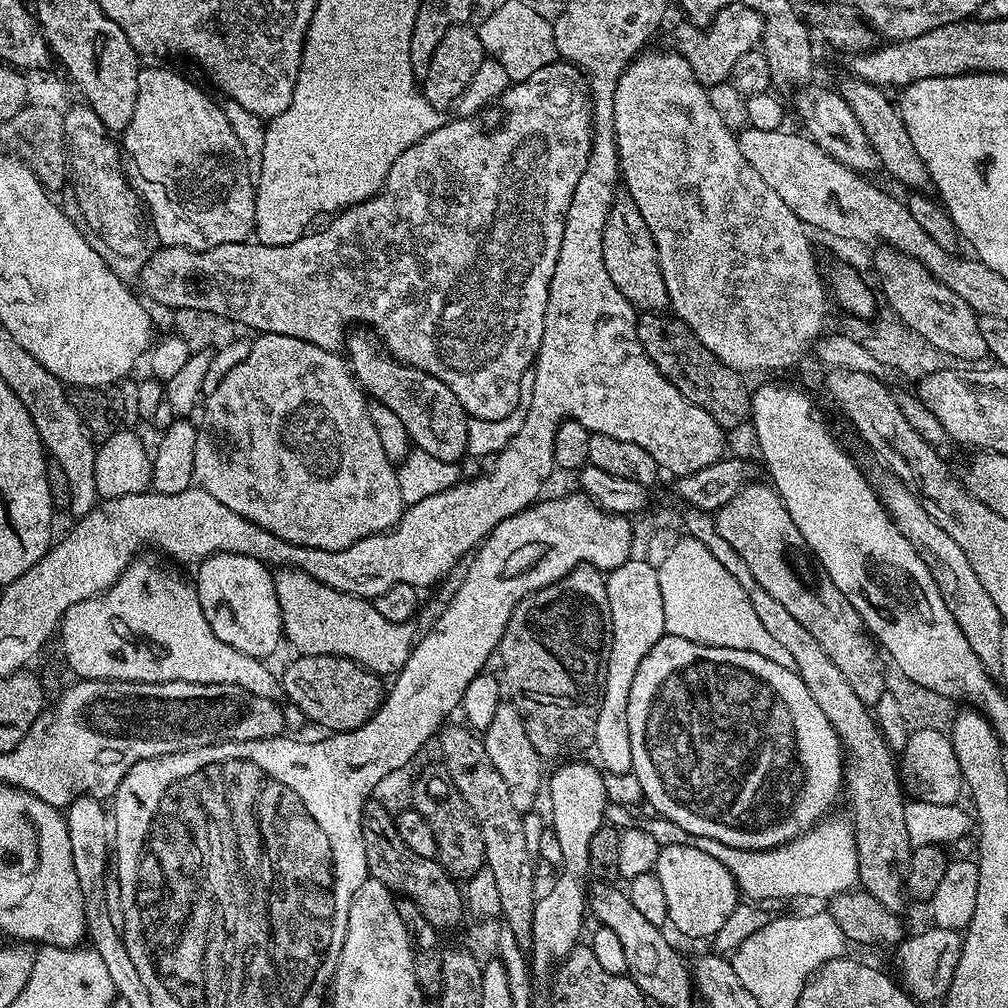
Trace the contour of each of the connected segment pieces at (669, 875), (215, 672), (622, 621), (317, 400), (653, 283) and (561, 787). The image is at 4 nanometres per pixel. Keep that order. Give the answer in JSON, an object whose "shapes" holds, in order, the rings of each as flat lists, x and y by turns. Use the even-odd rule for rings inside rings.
{"shapes":[[[695,843,661,847,654,871,666,894,668,924,692,940,715,937,716,932,722,930,726,918,730,918,736,909,736,879,726,866,722,866,722,862,718,862,718,858,710,858,710,854,696,847]],[[148,555,133,560,132,565,120,575,118,582,114,582,114,586,66,610,60,621,58,640,60,636,64,643,67,667,77,677,86,680,225,684,242,686,242,690,250,690,250,694,258,694,258,698,276,700,282,692,277,673,275,676,265,661,250,654,242,654,242,650,234,650,234,646,226,646,226,642,222,642,222,638,210,630,210,622,206,622,206,614,202,614,195,583,191,579,183,580,175,572,175,567,163,568,156,564,155,558]],[[629,558,622,562,622,566,607,573,606,594,610,602,612,645,608,651,606,682,598,710,598,722,594,725,594,753,600,759,599,767,607,775,617,776,631,772,634,762,634,750,630,750,628,717,630,686,634,686,634,674,638,674,642,658,646,658,646,654,650,654,650,650,654,650,656,643,666,635,660,573,649,560]],[[265,332,257,335,251,343,252,349,246,360,235,366,234,370,230,370,230,374,226,374,226,378,219,383,218,390,203,401,194,446,195,483,204,488,206,494,214,494,214,498,218,498,222,506,230,506,234,514,242,514,242,518,270,530,286,542,301,544,307,548,337,552,362,538,394,528,400,521,400,517,404,515,406,507,398,486,397,469,393,461,388,459,386,450,382,450,378,430,374,430,374,422,368,413,370,404,366,399,366,393,357,384,352,369,348,367,347,359,340,352,322,350,322,346,314,346,302,338,294,338,286,334]],[[623,190,617,191,612,197,610,214,602,234,602,258,606,262,606,274,610,274,610,282,618,286,622,298,629,300,633,308,640,312,663,313,669,307,666,282,662,278,658,250,654,246,650,226,646,226,642,214,638,214,634,198,630,198]],[[567,761,552,776,546,786,550,796,550,825,555,828,562,849,560,875,550,890,541,895,534,910,532,923,532,942,530,948,530,969,535,979,547,979,554,965,560,963,579,943,584,924,584,914,588,912,588,879,590,841,605,823,604,812,608,804,605,794,603,773,593,764],[586,882,586,884,585,884],[532,951,532,952,531,952]]]}

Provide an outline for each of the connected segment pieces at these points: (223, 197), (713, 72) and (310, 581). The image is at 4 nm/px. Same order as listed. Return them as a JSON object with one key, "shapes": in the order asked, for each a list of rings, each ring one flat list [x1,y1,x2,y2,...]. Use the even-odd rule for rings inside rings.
{"shapes":[[[141,67,138,74,138,94,134,114,122,133,122,159,124,171,127,172,133,188,144,201,144,207,150,217,151,231,161,245,169,248,189,248,201,252,202,250,210,250,214,246,226,246,226,242,245,242,253,235,256,226,254,218,256,186,248,173,248,167,242,154,242,145,238,142,237,136,234,135,234,130,230,130,230,122,226,122,223,107,219,103,215,104,198,85,191,84,186,77,179,76,178,73,171,72,168,68]],[[730,2,705,28,691,22,683,22,676,28,675,51,684,56,690,64,690,70,698,78,698,82,705,86,720,84,731,77,734,62,742,58,742,54,753,51,764,36,762,18,750,6,742,6,738,2]],[[284,566,275,573,276,597,284,623,283,639,288,640,302,656,341,656,347,660,353,660,355,664,361,664,381,678,395,677,406,666,406,658,410,658,412,645,417,639,418,632,412,629,411,623,395,624,382,618,378,614,375,603,363,600,360,596,351,596,345,592,334,590,322,582,318,582,310,574,306,574,301,568]]]}

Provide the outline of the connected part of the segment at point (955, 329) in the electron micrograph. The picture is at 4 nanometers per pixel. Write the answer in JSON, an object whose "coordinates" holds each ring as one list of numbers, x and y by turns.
{"coordinates":[[887,246,877,247,873,252,876,253,872,256,872,268,876,271,877,278,880,279,881,289,879,288,879,291,882,296,882,291,884,291,884,296,888,299,889,306,892,307,893,314,891,315,897,321,908,327,910,331,917,332,926,342,930,342,938,350,954,354,957,358,980,362,983,361,980,359,985,359,988,356,986,341,982,339,980,317,970,305,962,302,962,298,958,298,958,294,954,294,954,290,950,290,950,286,938,282,938,278,934,278,934,274,930,274,930,270,926,270,926,266,922,266,922,262,918,262,910,254,902,254]]}

